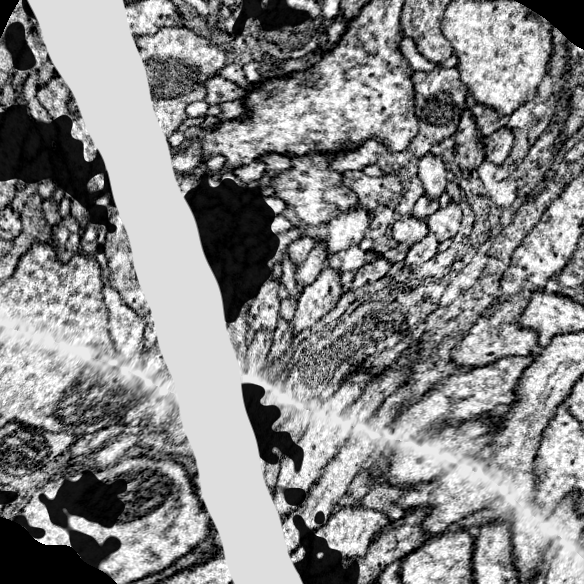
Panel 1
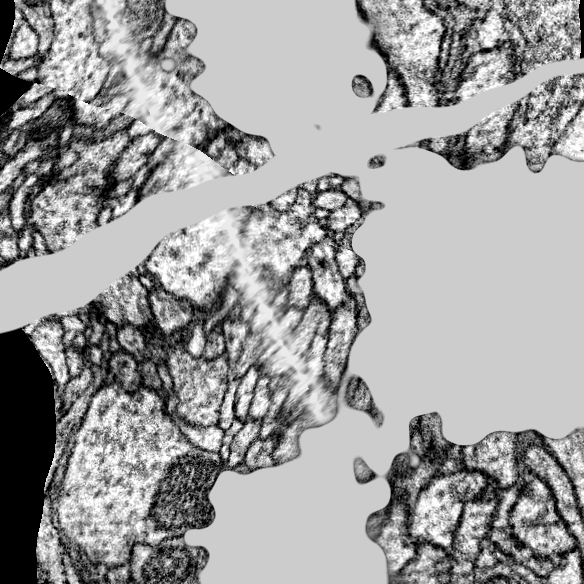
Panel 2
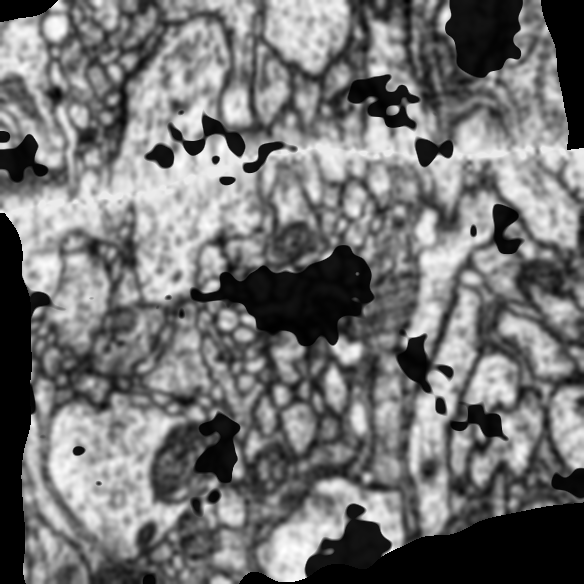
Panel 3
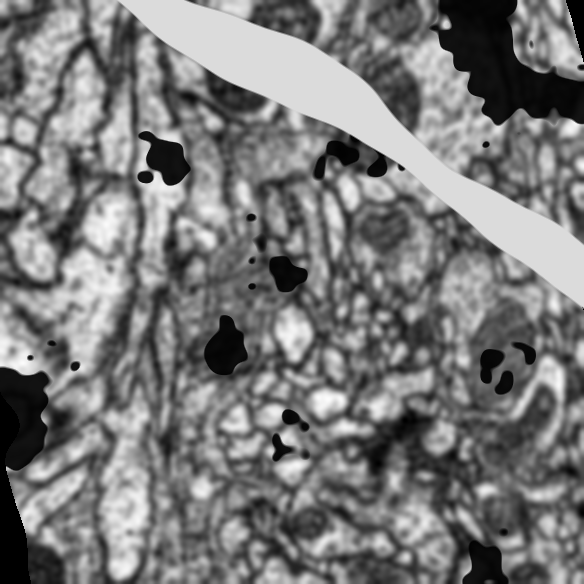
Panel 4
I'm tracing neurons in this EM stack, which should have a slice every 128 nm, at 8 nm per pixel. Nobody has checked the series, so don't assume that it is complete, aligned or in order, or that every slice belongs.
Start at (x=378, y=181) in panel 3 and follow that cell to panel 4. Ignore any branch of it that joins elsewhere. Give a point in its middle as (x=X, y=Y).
(x=244, y=448)

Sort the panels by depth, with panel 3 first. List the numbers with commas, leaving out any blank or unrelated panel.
3, 2, 1, 4

